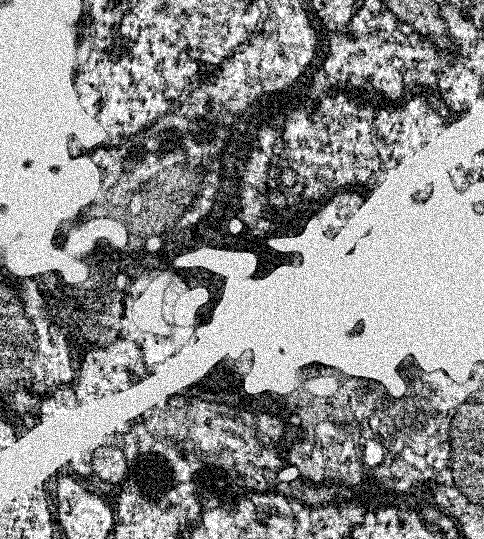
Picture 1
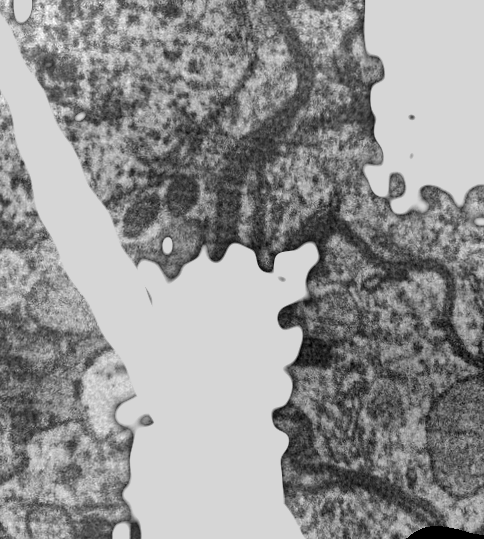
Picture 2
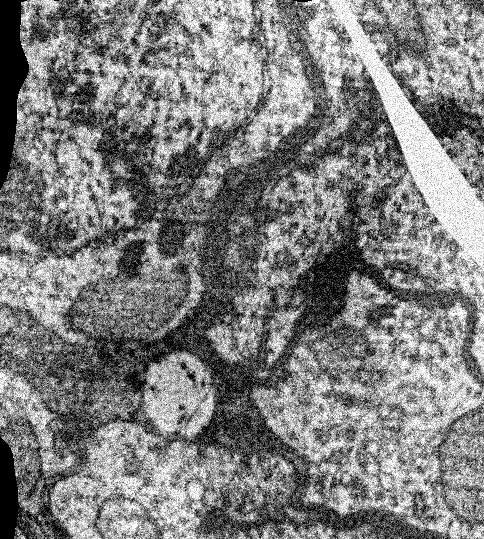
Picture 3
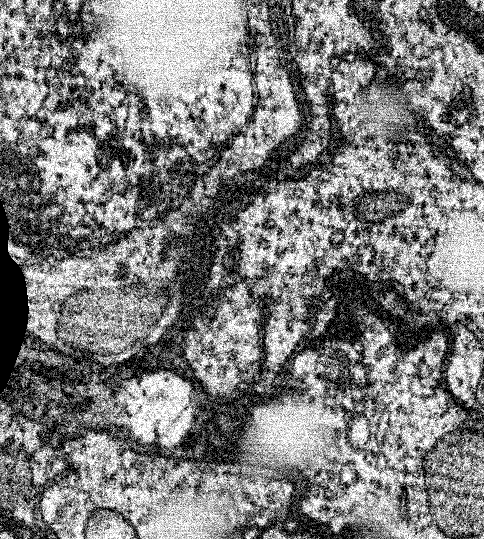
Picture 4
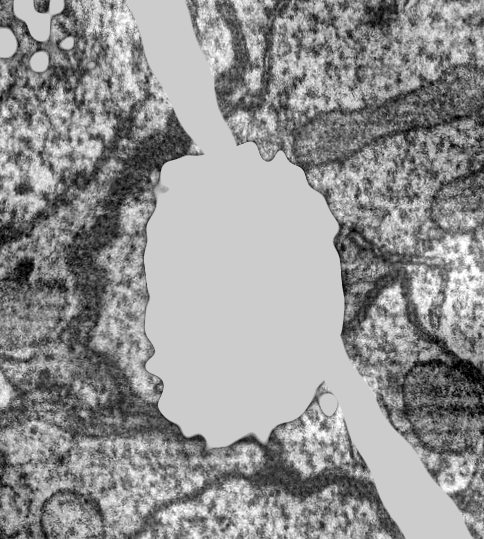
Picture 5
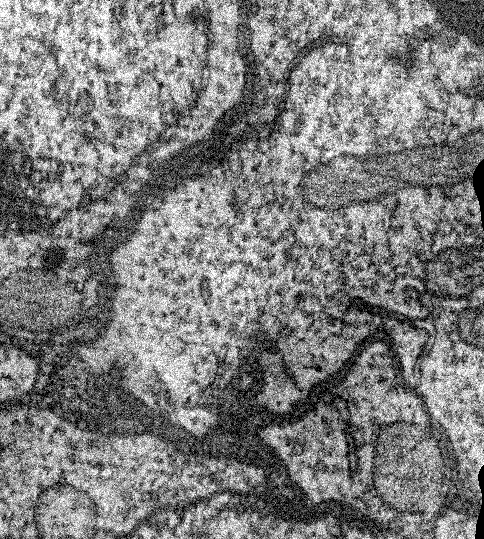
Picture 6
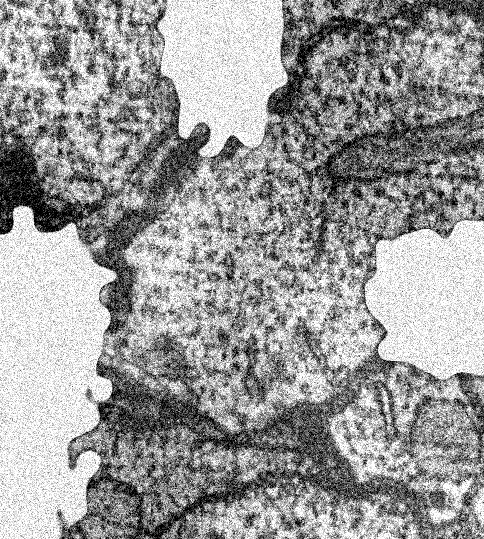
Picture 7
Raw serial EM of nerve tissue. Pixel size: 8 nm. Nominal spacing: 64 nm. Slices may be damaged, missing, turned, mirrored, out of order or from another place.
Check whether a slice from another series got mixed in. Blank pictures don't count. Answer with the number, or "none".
none

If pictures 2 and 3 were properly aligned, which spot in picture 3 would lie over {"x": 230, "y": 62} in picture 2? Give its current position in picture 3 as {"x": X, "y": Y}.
{"x": 244, "y": 92}

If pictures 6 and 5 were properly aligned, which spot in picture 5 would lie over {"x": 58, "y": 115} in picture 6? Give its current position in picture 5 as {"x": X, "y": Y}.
{"x": 18, "y": 121}

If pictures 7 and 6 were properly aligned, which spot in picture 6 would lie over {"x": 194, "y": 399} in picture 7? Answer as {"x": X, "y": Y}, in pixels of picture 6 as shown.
{"x": 160, "y": 409}

